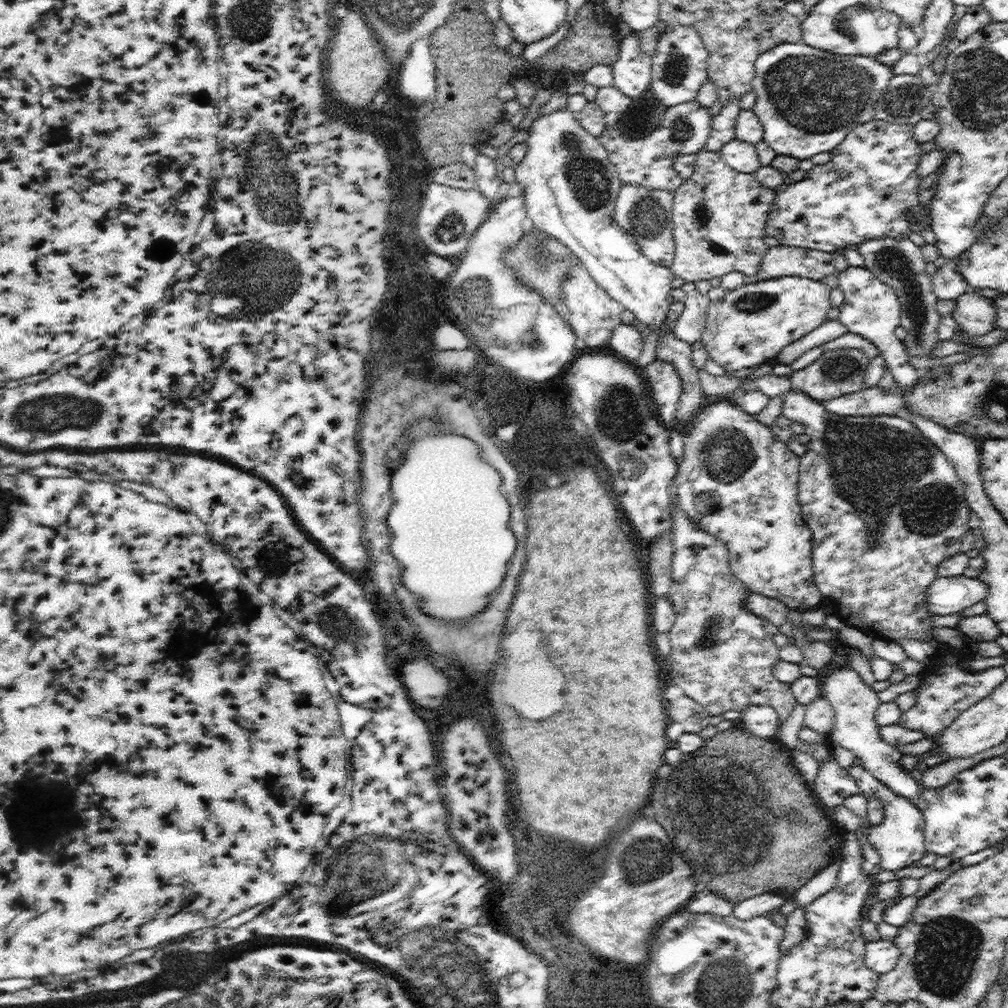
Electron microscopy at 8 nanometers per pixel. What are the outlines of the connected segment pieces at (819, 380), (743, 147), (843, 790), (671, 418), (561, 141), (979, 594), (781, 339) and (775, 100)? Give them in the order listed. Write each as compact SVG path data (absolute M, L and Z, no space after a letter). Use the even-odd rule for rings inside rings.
M841 348L841 350L829 350L823 352L813 364L809 364L807 368L795 372L791 376L791 390L799 390L805 392L807 396L819 400L819 402L829 402L833 398L845 396L845 394L855 394L857 390L861 390L863 386L863 374L869 368L869 358L857 350L857 348Z
M733 138L731 142L723 144L719 150L719 158L723 160L725 166L731 166L737 172L745 172L745 174L753 174L761 168L755 146L743 140Z
M829 748L827 752L827 760L817 768L815 794L825 808L835 808L837 804L843 804L845 798L859 794L859 788L849 772L839 766Z
M655 360L643 368L643 376L651 388L651 402L655 406L655 412L659 414L667 430L679 428L675 424L681 424L677 420L677 412L679 412L679 400L683 394L683 386L671 362Z
M557 110L553 114L541 116L529 126L527 154L519 162L519 166L515 166L515 184L523 188L525 212L527 218L531 218L535 230L545 232L549 238L555 238L563 246L567 246L579 260L579 264L591 274L591 278L609 294L611 300L623 306L623 310L633 312L633 316L645 326L645 330L657 330L671 306L671 298L667 296L667 292L671 290L673 274L667 266L657 266L655 262L651 262L641 252L635 238L631 234L625 234L615 222L615 200L621 190L619 174L609 162L607 152L599 144L599 138L585 132L573 112Z
M941 576L935 578L927 586L925 594L925 608L931 612L931 616L947 616L957 614L963 608L985 600L987 586L979 582L977 578L965 578L965 576Z
M777 276L753 284L745 282L725 292L723 298L709 300L701 344L705 346L707 360L723 366L727 372L765 364L765 360L779 356L785 346L821 326L827 310L831 310L829 288L811 278Z
M803 42L797 44L781 44L775 46L753 62L753 80L751 80L751 92L755 94L753 112L759 118L763 126L763 142L777 154L777 156L789 156L801 160L809 160L815 154L831 152L835 146L859 124L865 124L873 120L873 110L887 88L891 76L891 68L885 64L879 64L869 54L861 56L843 56L843 54L831 54L823 50L815 50Z

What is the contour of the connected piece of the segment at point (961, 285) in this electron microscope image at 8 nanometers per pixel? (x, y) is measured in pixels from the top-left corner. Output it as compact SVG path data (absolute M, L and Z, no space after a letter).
M961 256L949 258L941 268L933 272L931 280L933 280L933 294L937 300L957 300L959 296L969 292L969 284L957 270L959 262Z

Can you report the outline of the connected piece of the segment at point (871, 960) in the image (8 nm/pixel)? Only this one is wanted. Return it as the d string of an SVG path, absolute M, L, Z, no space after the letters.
M877 940L877 942L867 942L865 944L865 954L863 954L863 964L867 970L871 970L877 976L883 976L891 972L899 960L899 948L893 942L887 940Z

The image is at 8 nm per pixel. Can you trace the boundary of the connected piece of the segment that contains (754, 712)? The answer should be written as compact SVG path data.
M751 704L739 710L739 714L741 714L741 720L737 724L749 734L759 738L771 738L775 734L775 728L779 726L779 714L771 706Z

